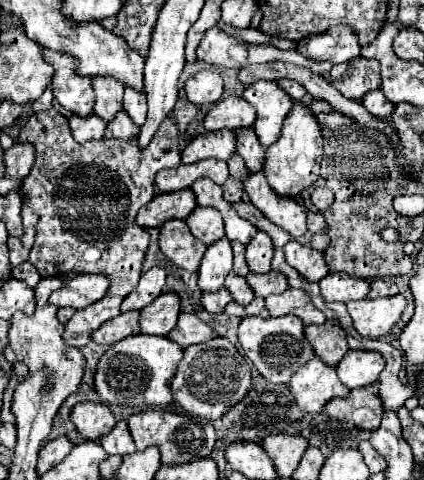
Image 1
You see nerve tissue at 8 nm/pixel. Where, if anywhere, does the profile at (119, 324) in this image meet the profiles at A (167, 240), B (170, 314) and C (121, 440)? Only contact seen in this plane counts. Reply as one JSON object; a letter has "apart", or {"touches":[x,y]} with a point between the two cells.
{"A":"apart","B":{"touches":[139,321]},"C":"apart"}

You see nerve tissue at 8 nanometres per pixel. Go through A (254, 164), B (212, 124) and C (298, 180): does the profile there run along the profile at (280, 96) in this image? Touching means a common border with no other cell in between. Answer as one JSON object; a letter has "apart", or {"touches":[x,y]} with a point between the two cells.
{"A":{"touches":[258,137]},"B":{"touches":[252,106]},"C":{"touches":[281,128]}}

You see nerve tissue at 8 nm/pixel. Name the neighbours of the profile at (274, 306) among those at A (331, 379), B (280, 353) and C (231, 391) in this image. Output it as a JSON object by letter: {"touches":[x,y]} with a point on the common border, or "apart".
{"A":"apart","B":{"touches":[290,314]},"C":"apart"}

